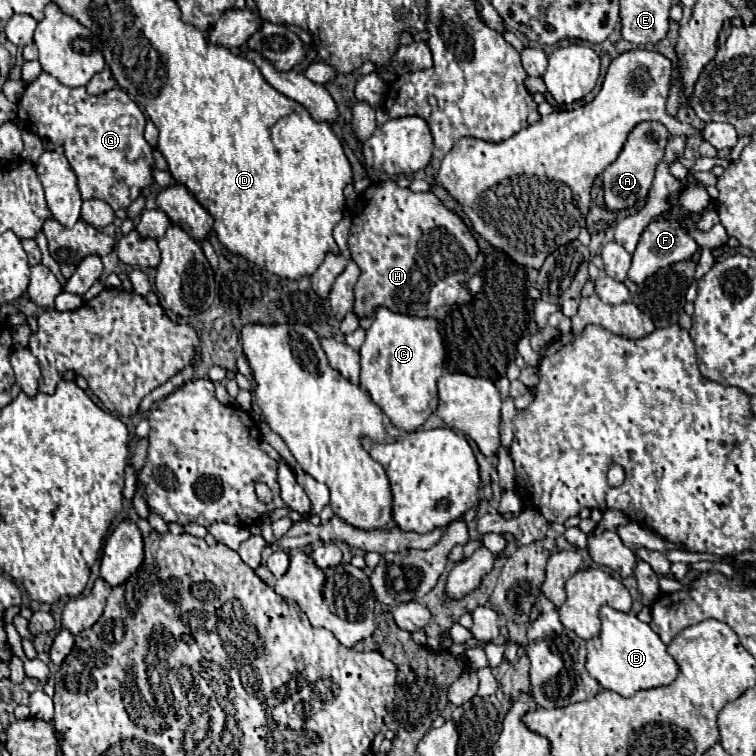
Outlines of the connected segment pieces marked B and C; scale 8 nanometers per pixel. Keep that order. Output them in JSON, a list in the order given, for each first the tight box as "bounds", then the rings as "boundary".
[{"bounds":[586,606,678,698],"boundary":[[[604,606],[600,610],[600,620],[600,636],[588,640],[586,668],[590,676],[600,682],[602,688],[618,692],[620,696],[628,698],[634,696],[638,690],[666,686],[678,676],[678,664],[666,652],[666,644],[648,624],[640,622],[634,612],[624,614],[610,606]]]},{"bounds":[360,308,444,432],"boundary":[[[378,308],[360,348],[360,358],[360,386],[370,394],[372,402],[382,408],[396,428],[404,432],[418,430],[438,404],[436,380],[444,370],[444,346],[438,324],[432,318],[414,318]]]}]

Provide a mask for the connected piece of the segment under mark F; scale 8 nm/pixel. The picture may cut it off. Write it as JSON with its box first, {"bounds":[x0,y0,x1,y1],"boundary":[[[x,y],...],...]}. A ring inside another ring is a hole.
{"bounds":[628,218,698,284],"boundary":[[[658,218],[658,220],[652,220],[646,230],[642,232],[640,236],[640,242],[632,254],[632,266],[628,270],[628,278],[634,282],[634,284],[642,284],[646,280],[646,276],[654,274],[658,268],[662,266],[670,266],[674,262],[680,262],[680,260],[688,260],[692,258],[692,254],[698,250],[698,244],[696,240],[688,234],[688,230],[682,226],[680,220],[666,220],[666,218]]]}

